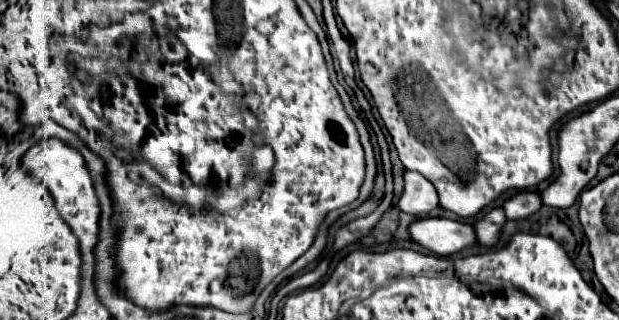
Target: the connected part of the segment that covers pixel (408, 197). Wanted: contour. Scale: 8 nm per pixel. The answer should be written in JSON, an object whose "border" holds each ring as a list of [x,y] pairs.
{"border":[[[405,171],[403,181],[405,181],[405,187],[403,187],[403,193],[397,203],[401,211],[419,217],[439,205],[435,187],[423,175],[419,175],[415,171]]]}

